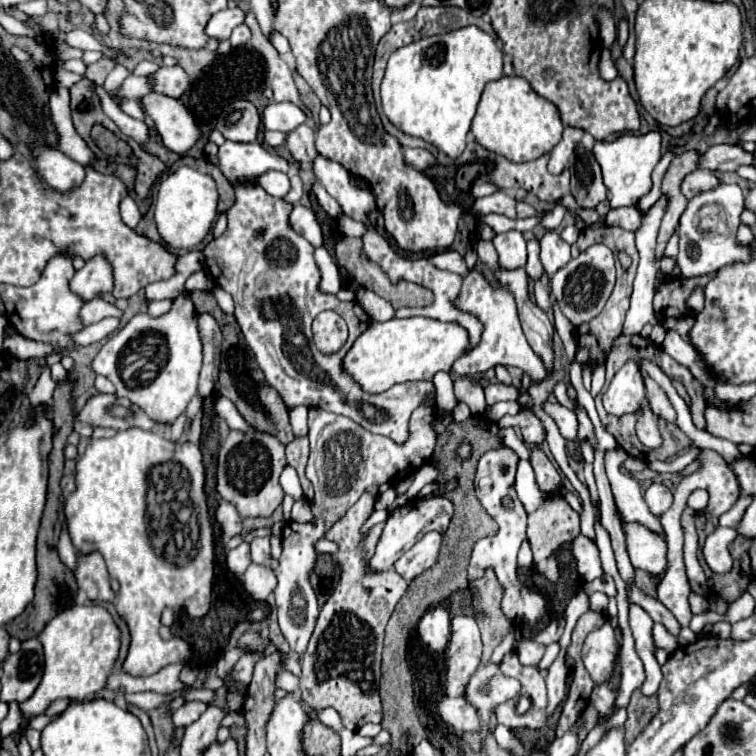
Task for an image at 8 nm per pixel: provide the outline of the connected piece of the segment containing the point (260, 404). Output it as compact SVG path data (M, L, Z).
M193 291L193 293L189 293L189 297L191 297L193 305L195 305L195 311L199 315L201 313L213 315L215 321L219 323L219 327L221 327L221 333L223 333L219 379L215 383L215 391L219 395L229 397L237 405L237 409L243 415L243 419L251 427L255 427L255 429L259 429L263 433L275 435L283 445L291 443L291 439L295 439L295 435L293 435L293 429L289 425L289 411L287 411L287 407L283 407L283 399L279 399L279 395L275 395L275 389L267 387L267 381L263 379L263 371L259 371L259 365L255 363L255 355L251 355L251 349L247 347L235 317L223 313L219 309L215 297L209 291Z

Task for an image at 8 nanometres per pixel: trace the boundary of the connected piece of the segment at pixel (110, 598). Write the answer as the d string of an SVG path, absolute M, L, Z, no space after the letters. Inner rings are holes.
M99 553L79 555L79 567L75 571L75 577L77 577L79 589L85 589L89 601L115 603L115 593L109 585L109 573Z

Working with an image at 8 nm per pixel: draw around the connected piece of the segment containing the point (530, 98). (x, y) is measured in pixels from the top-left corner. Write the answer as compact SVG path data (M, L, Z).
M513 75L491 81L485 87L471 131L477 143L487 151L503 155L513 163L525 163L551 153L551 149L561 139L563 123L559 119L559 111L555 111L547 99L539 99L525 79Z

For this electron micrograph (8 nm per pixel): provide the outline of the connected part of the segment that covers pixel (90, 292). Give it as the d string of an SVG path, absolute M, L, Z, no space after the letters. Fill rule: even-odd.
M105 255L91 257L83 269L79 269L71 281L71 291L83 295L83 299L93 299L97 293L113 291L113 267Z

